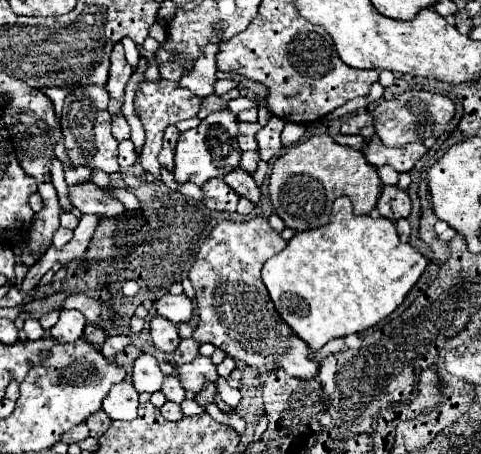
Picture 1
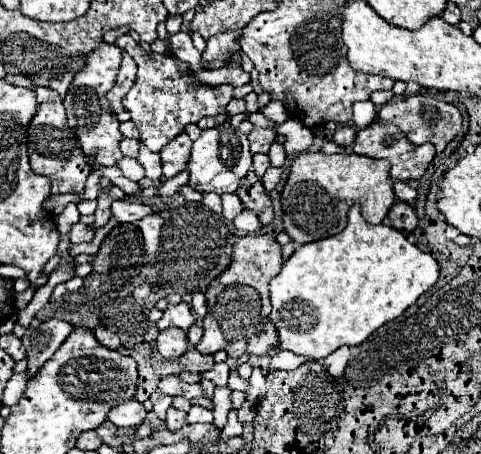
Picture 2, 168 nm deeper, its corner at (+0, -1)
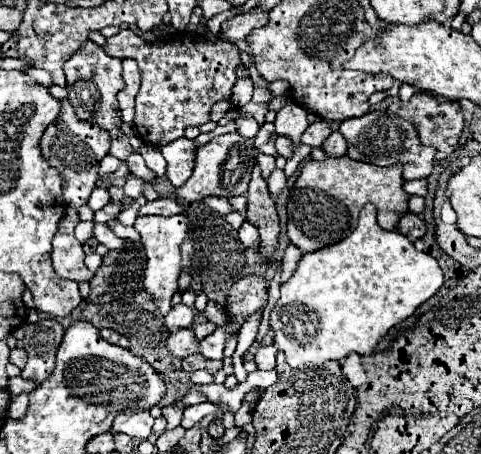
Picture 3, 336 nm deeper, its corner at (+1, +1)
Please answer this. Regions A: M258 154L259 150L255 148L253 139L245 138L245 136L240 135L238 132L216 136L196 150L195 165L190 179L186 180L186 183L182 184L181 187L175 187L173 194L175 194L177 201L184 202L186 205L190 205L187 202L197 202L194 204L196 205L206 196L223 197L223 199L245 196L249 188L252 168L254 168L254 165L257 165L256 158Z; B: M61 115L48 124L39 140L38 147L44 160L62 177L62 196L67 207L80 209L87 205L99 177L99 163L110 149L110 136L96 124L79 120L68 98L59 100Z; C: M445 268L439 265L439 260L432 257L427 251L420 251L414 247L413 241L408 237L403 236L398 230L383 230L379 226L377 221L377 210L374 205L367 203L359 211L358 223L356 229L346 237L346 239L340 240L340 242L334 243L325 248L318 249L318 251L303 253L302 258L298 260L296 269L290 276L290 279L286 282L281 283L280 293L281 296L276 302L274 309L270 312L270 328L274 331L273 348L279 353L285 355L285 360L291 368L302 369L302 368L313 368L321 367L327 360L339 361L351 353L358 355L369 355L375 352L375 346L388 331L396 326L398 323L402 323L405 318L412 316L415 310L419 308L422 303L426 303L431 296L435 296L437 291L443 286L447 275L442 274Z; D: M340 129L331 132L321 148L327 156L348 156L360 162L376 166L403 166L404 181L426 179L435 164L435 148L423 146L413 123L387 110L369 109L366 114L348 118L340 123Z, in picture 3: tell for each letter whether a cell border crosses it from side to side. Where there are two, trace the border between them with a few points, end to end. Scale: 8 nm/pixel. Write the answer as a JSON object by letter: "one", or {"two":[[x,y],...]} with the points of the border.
{"A":"one","B":"one","C":"one","D":{"two":[[339,130],[347,144],[345,155]]}}

